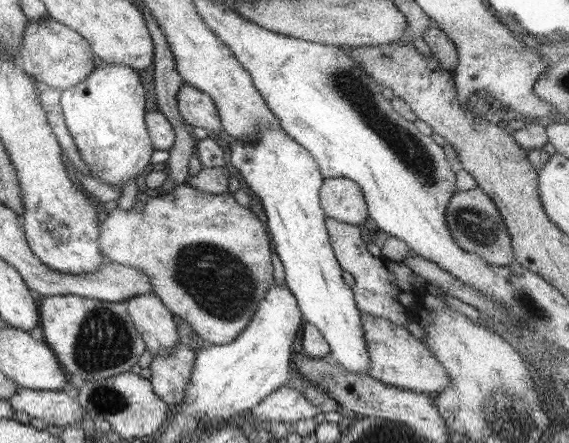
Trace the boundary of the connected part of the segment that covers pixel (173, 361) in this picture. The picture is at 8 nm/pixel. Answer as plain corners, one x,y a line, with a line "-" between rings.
181,342
165,355
151,355
149,364
149,381
152,393
166,406
178,407
184,397
184,389
190,381
189,377
195,360
192,348

